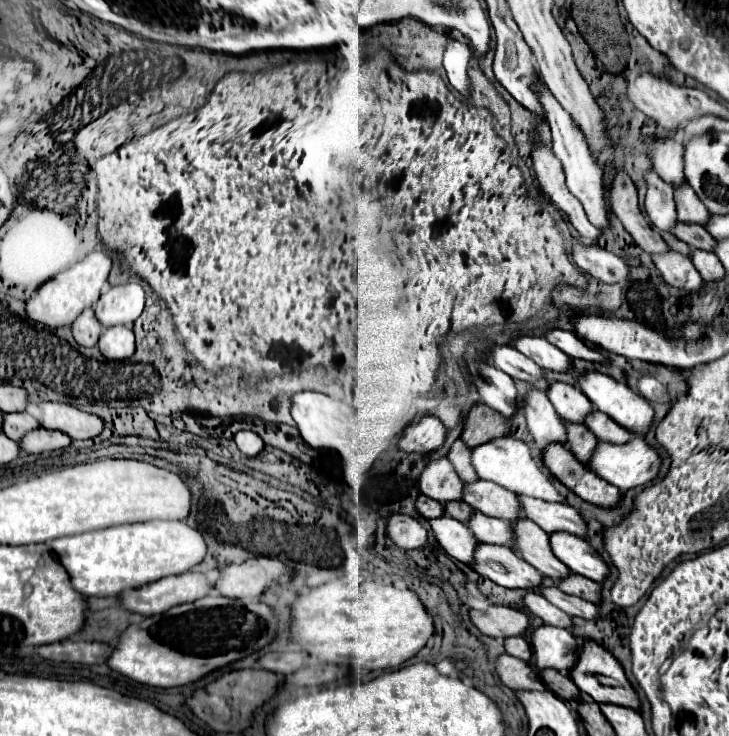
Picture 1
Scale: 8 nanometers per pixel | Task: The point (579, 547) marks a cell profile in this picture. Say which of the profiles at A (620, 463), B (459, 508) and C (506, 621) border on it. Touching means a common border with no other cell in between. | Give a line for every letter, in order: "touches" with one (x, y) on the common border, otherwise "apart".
A: apart
B: apart
C: apart

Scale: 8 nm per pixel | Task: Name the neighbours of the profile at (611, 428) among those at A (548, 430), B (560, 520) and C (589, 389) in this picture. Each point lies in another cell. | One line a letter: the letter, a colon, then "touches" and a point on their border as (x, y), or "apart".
A: apart
B: apart
C: touches (615, 421)

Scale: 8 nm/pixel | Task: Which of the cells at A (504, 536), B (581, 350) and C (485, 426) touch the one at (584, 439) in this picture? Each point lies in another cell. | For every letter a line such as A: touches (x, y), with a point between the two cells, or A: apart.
A: apart
B: apart
C: apart

